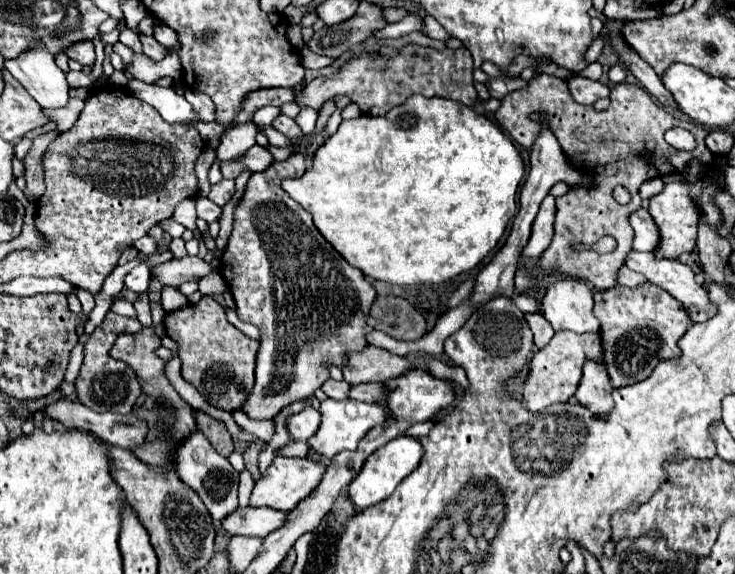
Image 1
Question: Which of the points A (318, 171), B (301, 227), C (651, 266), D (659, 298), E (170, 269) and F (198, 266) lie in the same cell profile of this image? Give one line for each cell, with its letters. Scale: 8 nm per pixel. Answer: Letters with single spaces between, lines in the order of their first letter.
A
B
C
D
E F

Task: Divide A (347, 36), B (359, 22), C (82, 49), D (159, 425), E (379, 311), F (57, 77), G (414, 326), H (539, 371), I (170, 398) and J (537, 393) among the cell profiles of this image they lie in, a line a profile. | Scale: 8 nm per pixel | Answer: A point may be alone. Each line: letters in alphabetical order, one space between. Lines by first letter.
A B
C
D I
E G
F
H J

